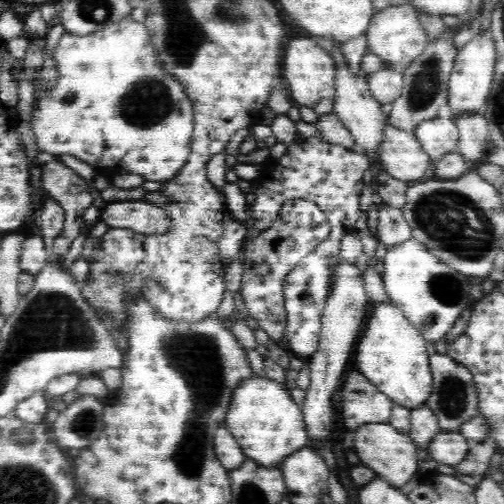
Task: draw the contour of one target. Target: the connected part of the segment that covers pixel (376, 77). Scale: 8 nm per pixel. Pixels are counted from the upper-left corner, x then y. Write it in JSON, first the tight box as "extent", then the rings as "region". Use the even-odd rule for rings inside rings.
{"extent":[364,69,403,103],"region":[[[394,69],[380,70],[364,74],[365,81],[368,83],[372,97],[378,103],[391,103],[397,100],[402,93],[403,73]]]}

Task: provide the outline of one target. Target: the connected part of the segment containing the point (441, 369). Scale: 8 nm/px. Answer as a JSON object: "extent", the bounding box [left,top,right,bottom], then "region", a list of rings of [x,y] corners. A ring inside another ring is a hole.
{"extent":[425,353,478,433],"region":[[[434,353],[429,356],[430,370],[433,383],[431,393],[425,404],[434,411],[440,428],[445,433],[458,433],[460,426],[478,415],[478,395],[472,373],[458,361],[450,358],[447,354]]]}

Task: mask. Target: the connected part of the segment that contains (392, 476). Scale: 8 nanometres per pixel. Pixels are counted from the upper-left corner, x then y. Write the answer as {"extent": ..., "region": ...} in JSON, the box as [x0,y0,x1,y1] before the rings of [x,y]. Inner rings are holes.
{"extent":[354,423,421,489],"region":[[[366,423],[358,427],[355,433],[354,451],[361,464],[374,470],[378,477],[400,489],[414,474],[419,474],[421,464],[416,453],[417,446],[409,434],[400,432],[388,423]]]}

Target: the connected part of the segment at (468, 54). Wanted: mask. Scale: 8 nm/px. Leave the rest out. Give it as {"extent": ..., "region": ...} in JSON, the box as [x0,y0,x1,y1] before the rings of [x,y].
{"extent":[449,30,497,119],"region":[[[484,30],[477,34],[470,42],[464,44],[458,50],[454,69],[449,78],[449,102],[451,118],[455,119],[462,113],[483,112],[488,100],[488,92],[491,92],[494,80],[494,72],[497,62],[497,51],[491,30]]]}

